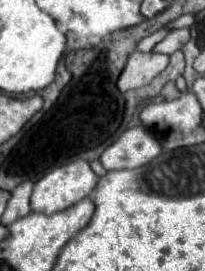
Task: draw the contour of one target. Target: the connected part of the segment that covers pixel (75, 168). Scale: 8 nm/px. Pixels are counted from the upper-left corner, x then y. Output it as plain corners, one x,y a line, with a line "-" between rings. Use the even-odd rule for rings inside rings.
78,159
66,165
60,165
46,173
32,191
30,207
32,211
52,215
72,207
92,193
96,187
96,173
90,169
88,161

